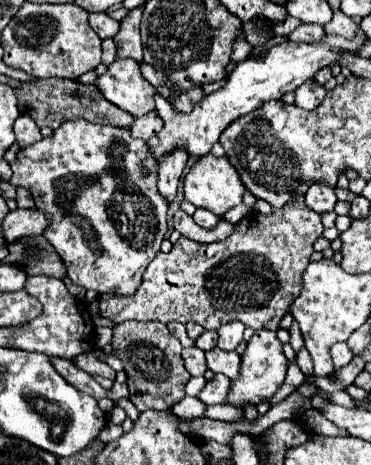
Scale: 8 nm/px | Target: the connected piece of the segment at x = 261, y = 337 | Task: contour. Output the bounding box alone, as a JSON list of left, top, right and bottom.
[229,328,289,406]

